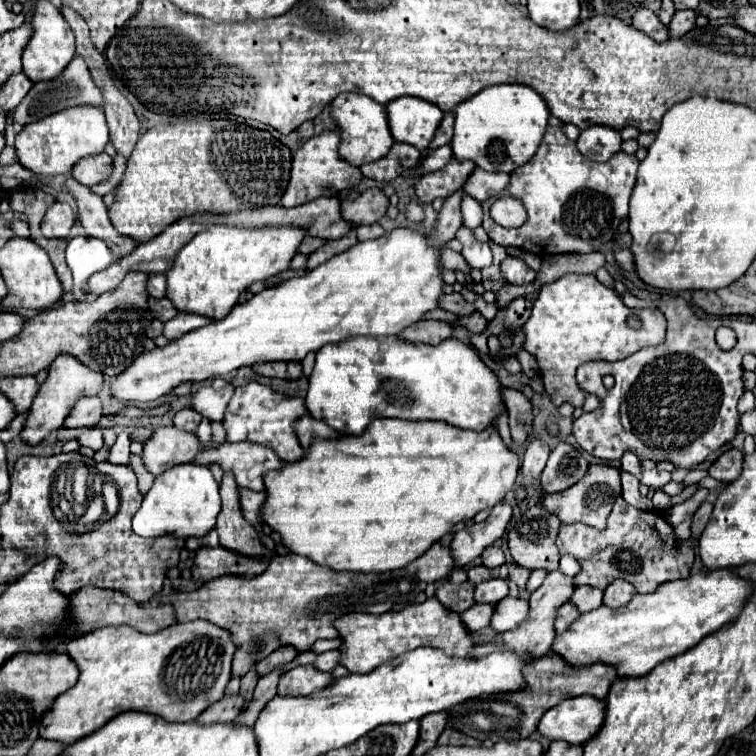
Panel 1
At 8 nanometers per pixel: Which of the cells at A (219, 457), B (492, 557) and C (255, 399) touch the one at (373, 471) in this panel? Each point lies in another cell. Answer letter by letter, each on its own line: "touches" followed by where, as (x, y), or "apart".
A: touches (267, 472)
B: apart
C: touches (295, 460)

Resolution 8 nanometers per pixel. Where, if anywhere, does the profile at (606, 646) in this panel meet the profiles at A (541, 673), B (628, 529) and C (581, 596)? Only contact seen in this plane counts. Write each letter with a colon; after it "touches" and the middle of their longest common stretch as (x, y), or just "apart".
A: touches (586, 665)
B: touches (661, 584)
C: touches (592, 609)

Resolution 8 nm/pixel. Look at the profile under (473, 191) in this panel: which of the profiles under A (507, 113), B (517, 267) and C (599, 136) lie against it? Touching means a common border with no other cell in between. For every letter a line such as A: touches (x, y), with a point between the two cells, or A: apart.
A: touches (492, 171)
B: apart
C: apart

